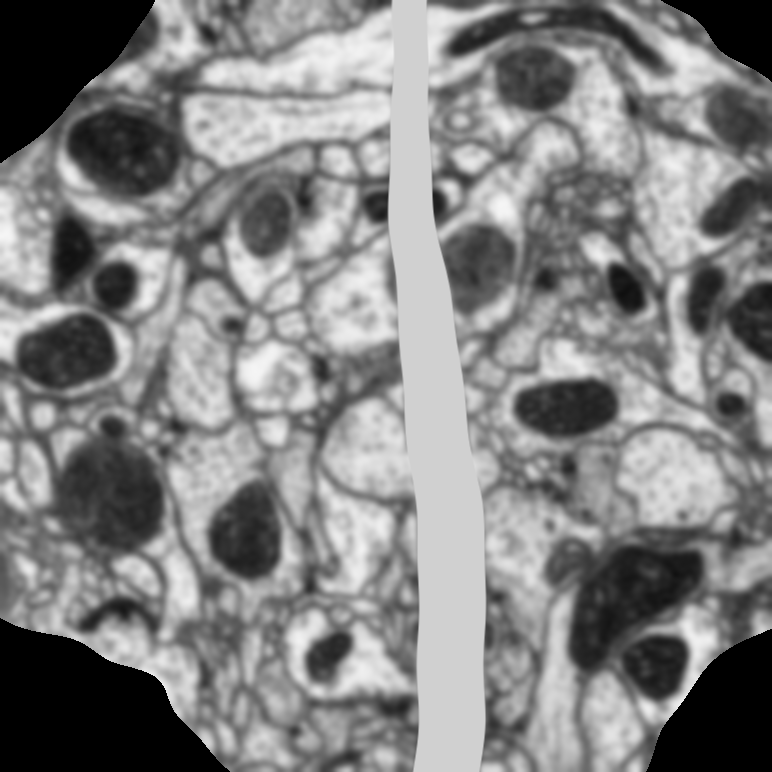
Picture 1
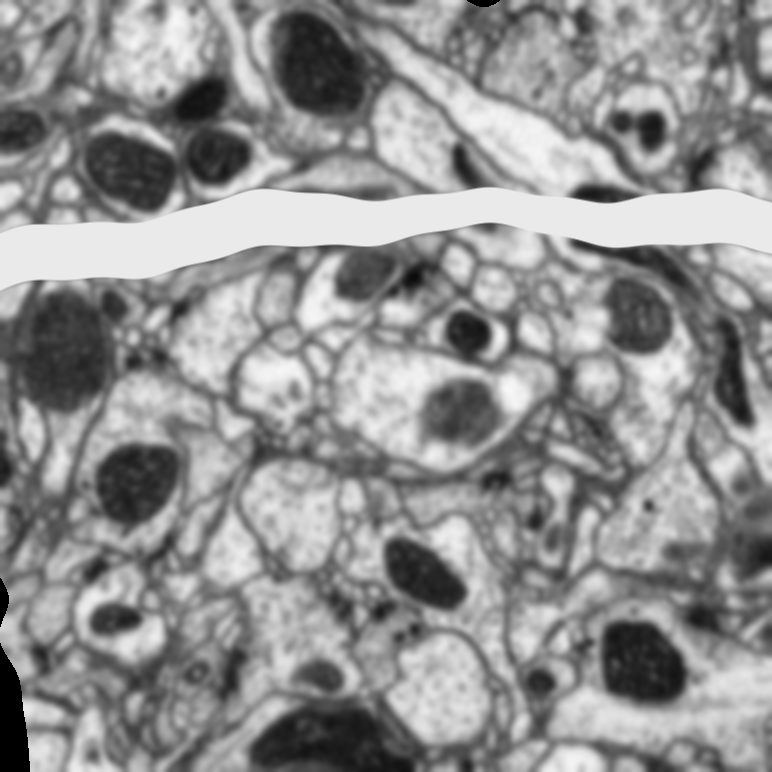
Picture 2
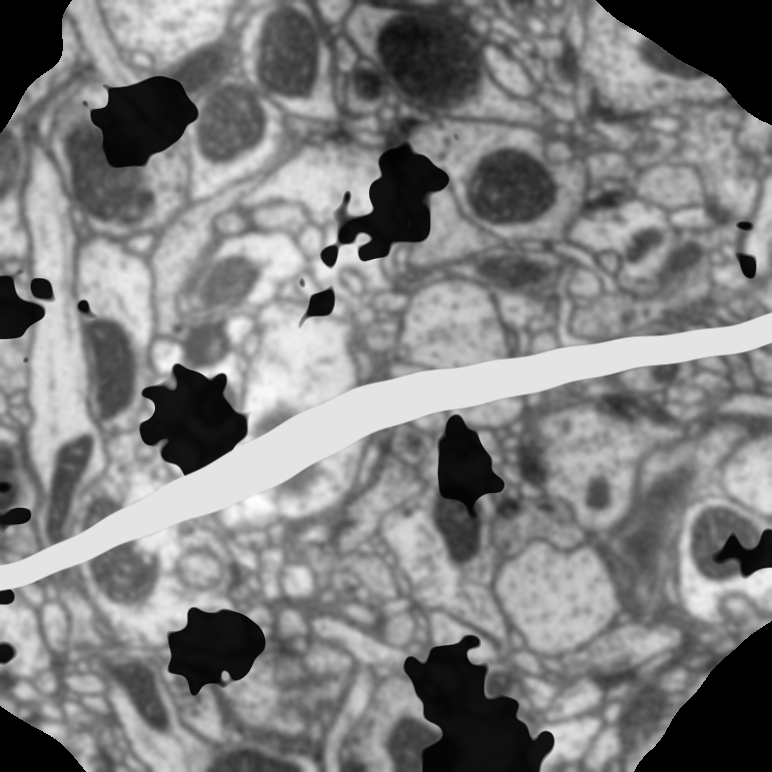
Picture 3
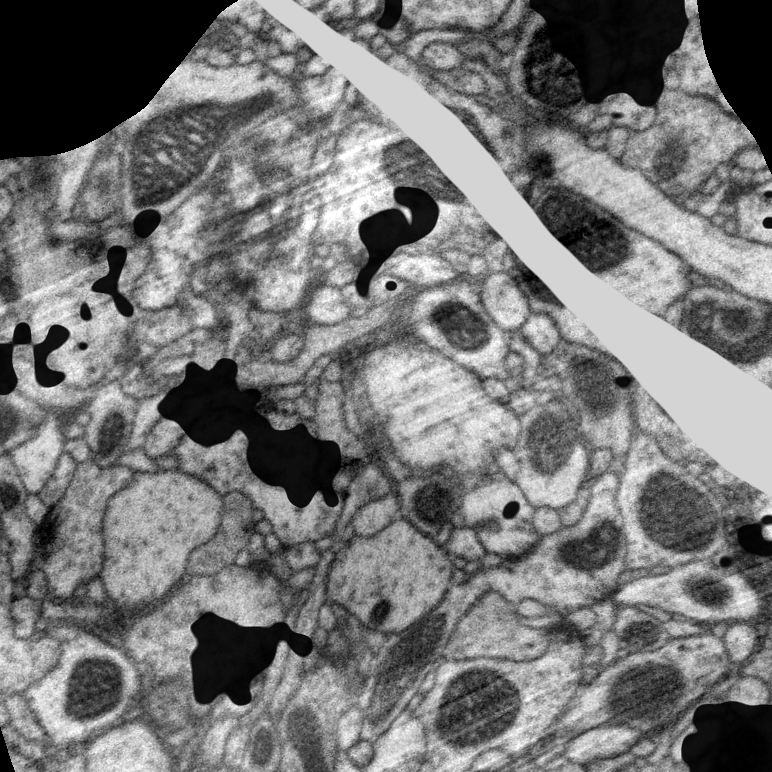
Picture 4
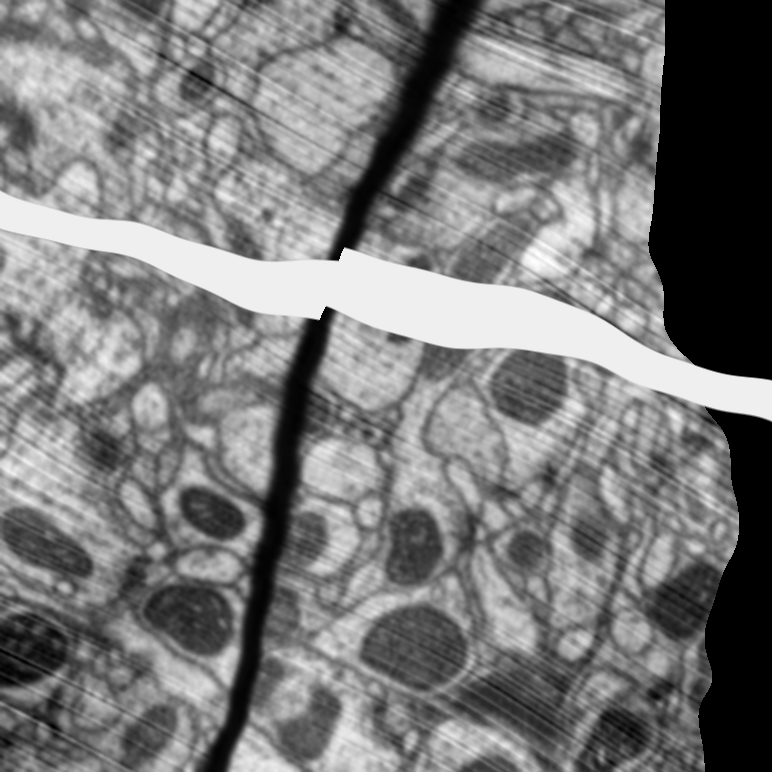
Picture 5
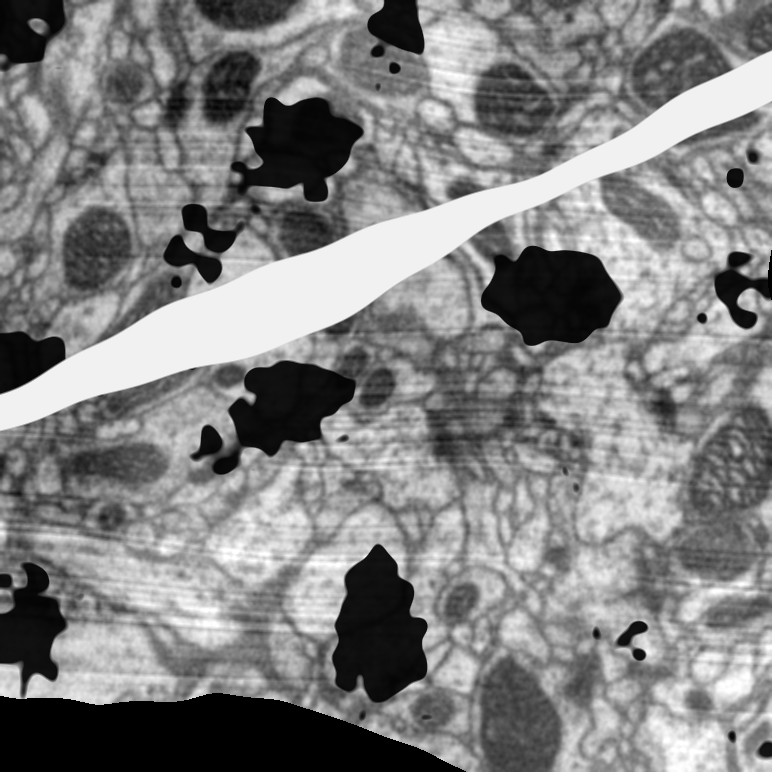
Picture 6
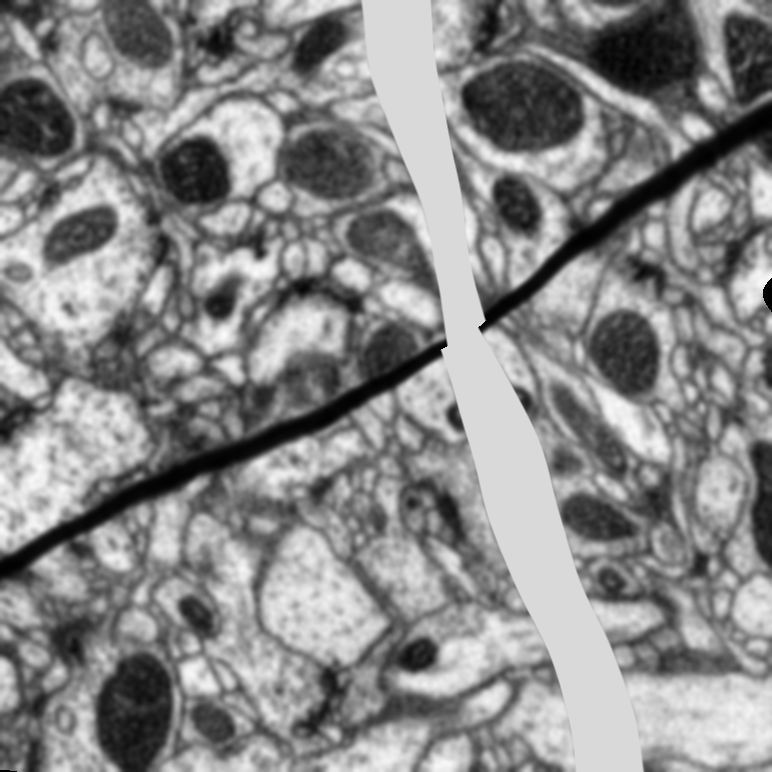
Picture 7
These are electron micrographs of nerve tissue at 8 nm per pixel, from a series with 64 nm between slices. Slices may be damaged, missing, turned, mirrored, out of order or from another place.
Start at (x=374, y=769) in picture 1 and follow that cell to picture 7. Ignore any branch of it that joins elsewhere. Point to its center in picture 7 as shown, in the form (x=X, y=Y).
(x=761, y=610)

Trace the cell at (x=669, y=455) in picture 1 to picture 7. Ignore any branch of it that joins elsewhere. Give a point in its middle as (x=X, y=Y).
(x=316, y=604)

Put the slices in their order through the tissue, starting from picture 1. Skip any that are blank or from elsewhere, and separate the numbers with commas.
1, 2, 3, 4, 5, 6, 7

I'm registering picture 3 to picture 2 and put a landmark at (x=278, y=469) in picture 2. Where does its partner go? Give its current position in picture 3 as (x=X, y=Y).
(x=426, y=303)

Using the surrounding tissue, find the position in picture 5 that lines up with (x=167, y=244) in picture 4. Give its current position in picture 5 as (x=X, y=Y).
(x=35, y=248)

